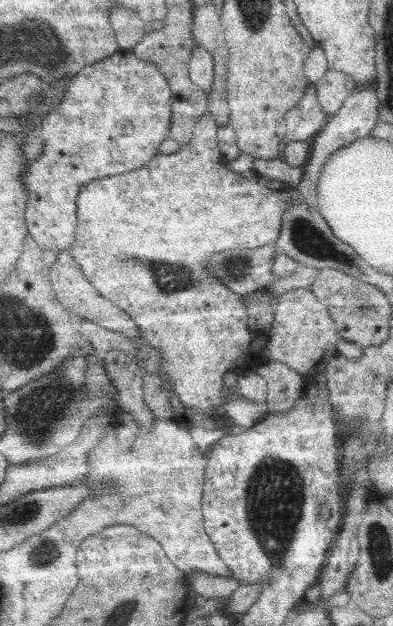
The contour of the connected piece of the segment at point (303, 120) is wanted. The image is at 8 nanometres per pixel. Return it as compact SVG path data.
M307 88L302 100L286 113L287 133L282 139L276 158L284 161L284 148L287 142L310 142L322 130L328 119L327 114L320 108L316 88Z

